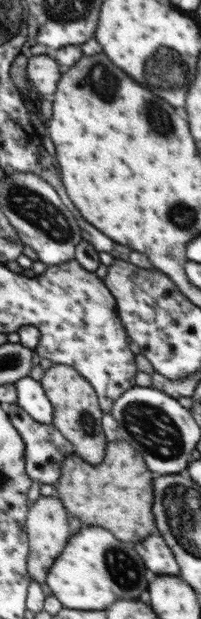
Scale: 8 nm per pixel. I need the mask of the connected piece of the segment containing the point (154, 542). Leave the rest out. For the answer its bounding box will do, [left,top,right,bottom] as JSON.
[136,533,181,576]

